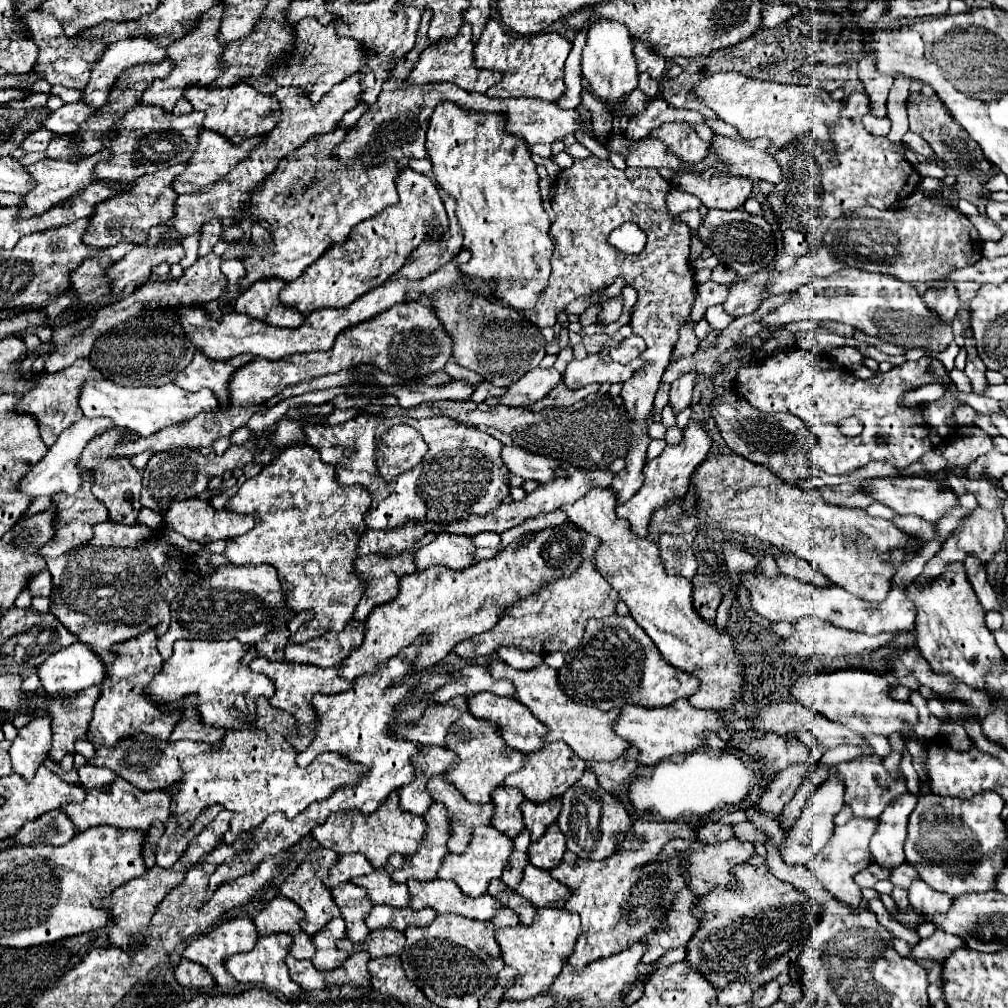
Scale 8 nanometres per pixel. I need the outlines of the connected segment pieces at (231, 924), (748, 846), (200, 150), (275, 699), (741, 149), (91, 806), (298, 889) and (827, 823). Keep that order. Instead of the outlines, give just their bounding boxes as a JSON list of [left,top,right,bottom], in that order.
[[183,917,259,991],[659,837,755,895],[173,131,265,195],[249,657,351,751],[711,135,781,181],[61,777,171,831],[281,849,341,935],[783,777,845,865]]

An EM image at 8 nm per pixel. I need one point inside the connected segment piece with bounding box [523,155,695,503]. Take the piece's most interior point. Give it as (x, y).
(592, 198)

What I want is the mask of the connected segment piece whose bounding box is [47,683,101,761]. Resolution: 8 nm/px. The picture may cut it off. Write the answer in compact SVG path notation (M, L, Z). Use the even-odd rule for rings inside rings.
M101 683L79 691L75 701L51 699L47 713L53 717L53 747L49 757L61 761L65 755L75 751L77 739L87 739L87 729L93 719L93 707L101 697Z

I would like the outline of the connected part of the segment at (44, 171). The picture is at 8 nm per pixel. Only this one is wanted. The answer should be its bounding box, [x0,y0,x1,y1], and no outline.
[19,151,109,217]

